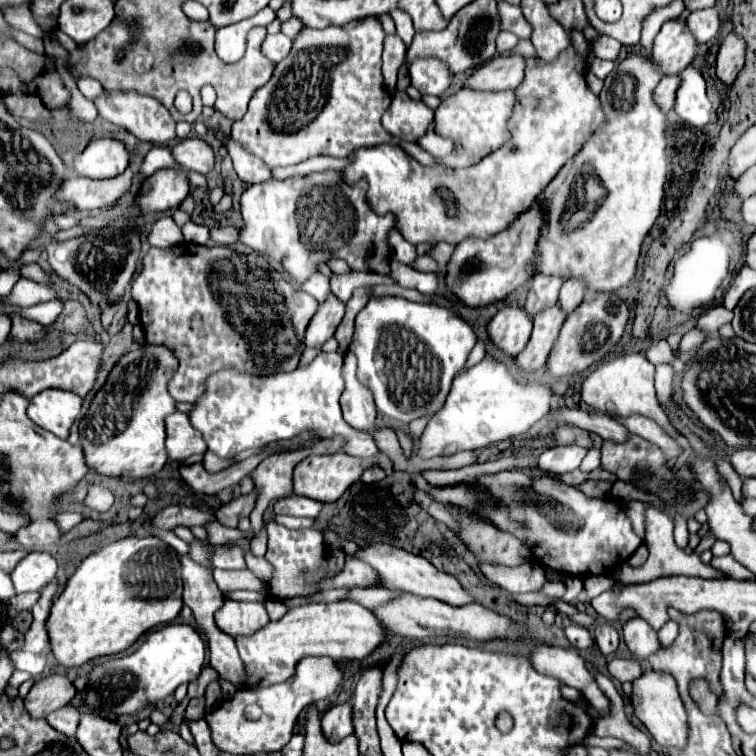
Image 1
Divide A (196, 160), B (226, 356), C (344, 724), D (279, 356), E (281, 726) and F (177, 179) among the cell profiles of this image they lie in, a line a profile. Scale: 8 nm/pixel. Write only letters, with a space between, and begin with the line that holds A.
A
B D
C
E
F

